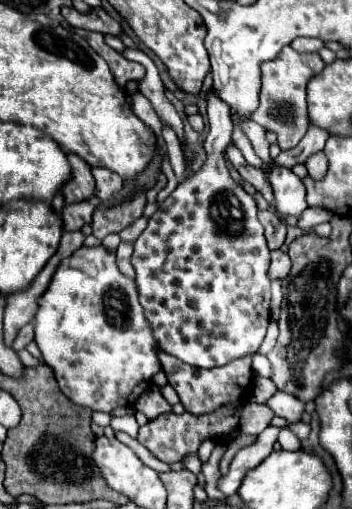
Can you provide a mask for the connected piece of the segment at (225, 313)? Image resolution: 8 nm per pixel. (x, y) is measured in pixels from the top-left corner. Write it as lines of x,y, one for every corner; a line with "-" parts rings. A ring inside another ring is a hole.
213,92
207,100
207,116
207,162
199,172
181,182
163,204
159,204
159,210
149,218
147,228
135,240
133,254
139,302
145,308
145,318
149,318
161,350
197,368
225,366
231,360
257,354
269,326
271,300
269,248
263,236
263,226
257,220
257,204
227,170
225,150
231,144
233,124
229,122
225,102
217,102

